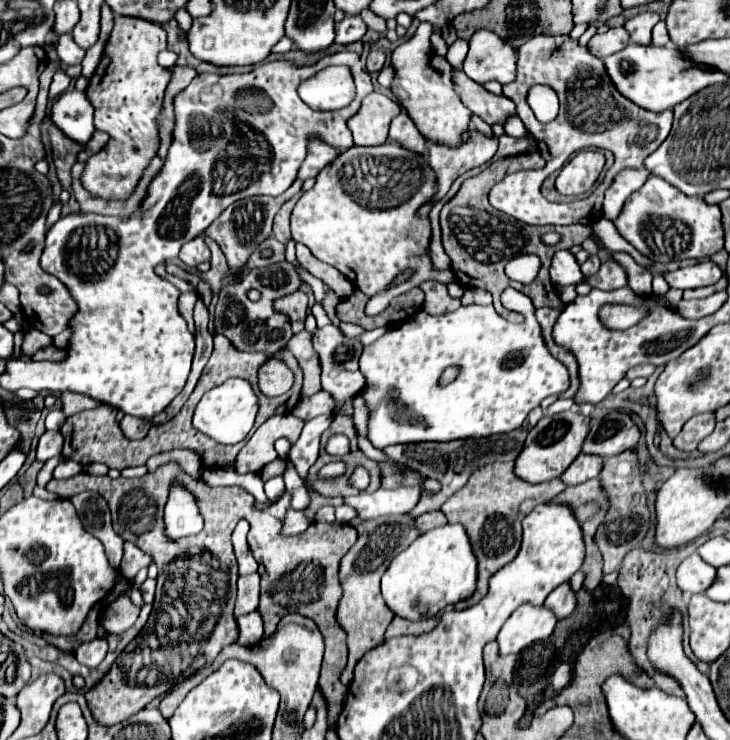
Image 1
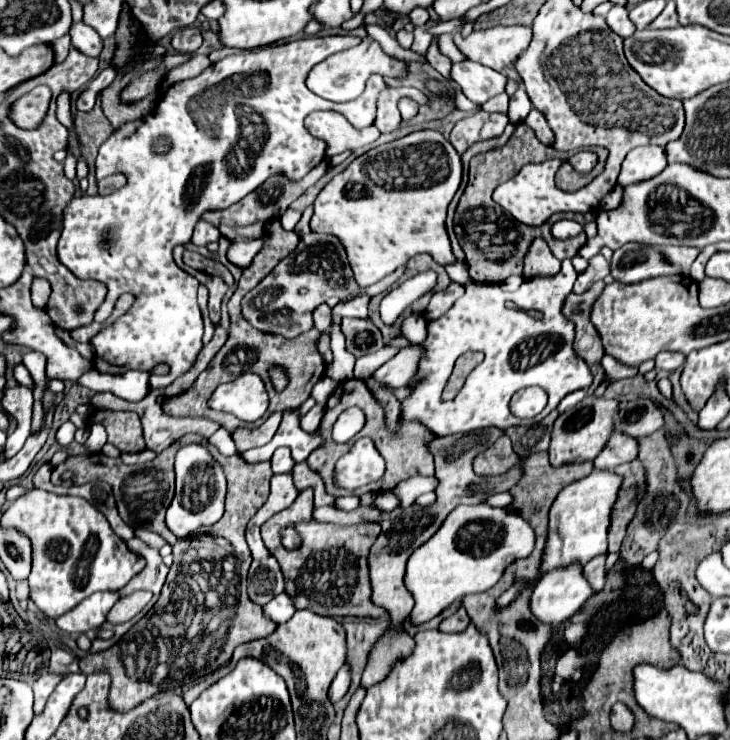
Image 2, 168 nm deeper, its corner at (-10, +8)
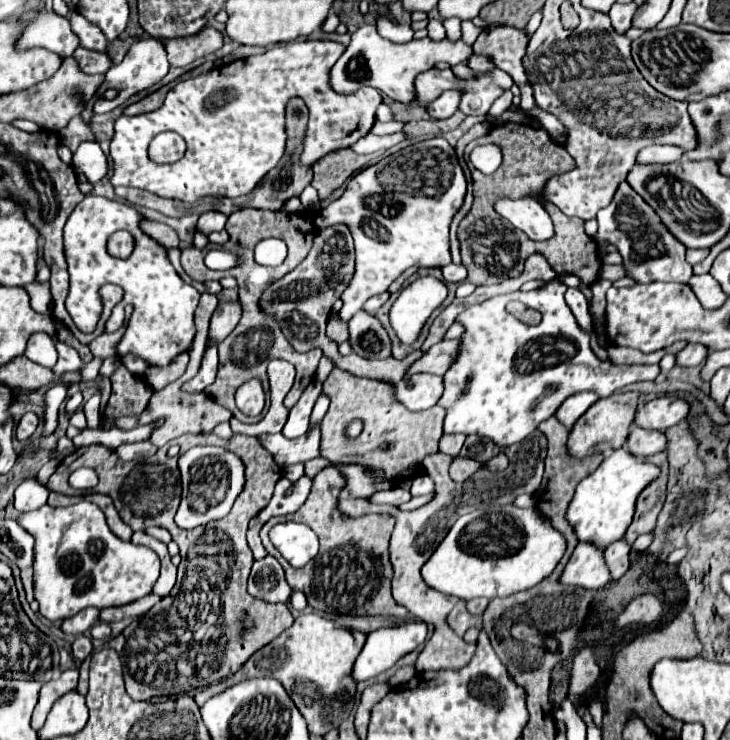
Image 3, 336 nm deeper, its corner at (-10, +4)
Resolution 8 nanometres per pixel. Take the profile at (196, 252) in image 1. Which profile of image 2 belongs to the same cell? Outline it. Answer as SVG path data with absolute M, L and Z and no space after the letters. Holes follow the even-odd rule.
M199 220L197 226L195 226L195 232L193 232L193 238L191 240L197 246L207 246L209 242L217 242L219 238L221 238L221 234L219 234L219 230L213 224L209 224L205 220Z

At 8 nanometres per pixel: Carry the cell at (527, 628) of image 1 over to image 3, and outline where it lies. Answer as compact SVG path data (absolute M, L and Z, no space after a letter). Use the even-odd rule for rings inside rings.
M577 544L577 548L573 550L573 554L559 578L559 584L599 590L609 580L611 580L611 576L603 562L603 550L597 550L591 544Z

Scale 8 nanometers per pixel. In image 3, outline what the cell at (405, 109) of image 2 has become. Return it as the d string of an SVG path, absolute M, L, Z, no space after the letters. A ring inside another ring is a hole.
M365 24L351 34L351 44L329 72L329 84L337 94L353 94L363 86L373 86L401 104L411 104L417 98L415 78L421 72L431 70L433 64L437 62L447 62L449 66L457 66L471 52L473 48L467 46L463 40L449 42L447 38L441 42L423 38L423 40L411 40L407 44L393 44L379 36L375 24Z

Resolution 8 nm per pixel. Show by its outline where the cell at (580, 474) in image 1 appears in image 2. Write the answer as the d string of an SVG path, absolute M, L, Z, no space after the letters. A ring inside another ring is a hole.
M613 432L603 452L593 460L597 470L615 470L615 466L635 460L639 454L639 440L627 438L627 434Z

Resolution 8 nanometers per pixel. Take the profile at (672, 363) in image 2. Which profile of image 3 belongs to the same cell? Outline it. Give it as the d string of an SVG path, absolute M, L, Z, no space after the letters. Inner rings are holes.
M687 344L683 350L675 354L675 366L687 368L687 366L699 366L703 364L703 358L709 354L709 350L703 350L703 346L691 346Z

